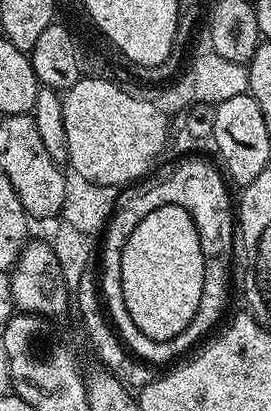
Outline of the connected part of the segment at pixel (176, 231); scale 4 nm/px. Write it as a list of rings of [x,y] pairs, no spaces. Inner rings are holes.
[[[166,204],[137,222],[137,230],[129,234],[129,242],[125,242],[125,250],[121,254],[121,290],[129,318],[133,318],[142,334],[155,340],[173,340],[187,329],[201,302],[204,263],[197,226],[181,206]]]

